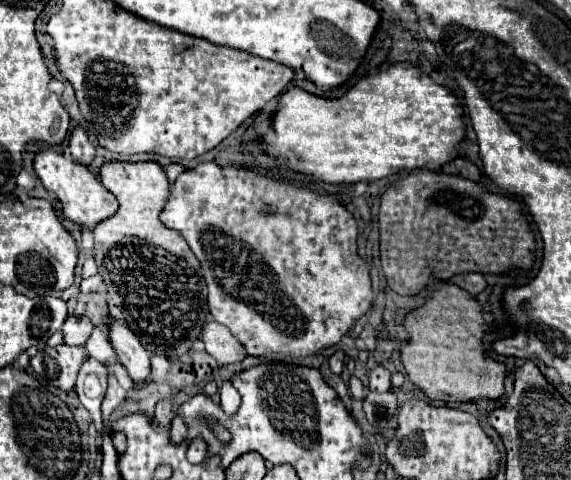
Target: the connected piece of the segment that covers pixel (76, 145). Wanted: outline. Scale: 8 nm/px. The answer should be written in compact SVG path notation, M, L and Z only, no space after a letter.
M78 126L74 128L74 132L70 134L70 144L68 144L68 150L72 154L72 158L78 162L78 164L84 164L84 166L90 166L94 156L96 156L96 148L90 144L86 132Z

